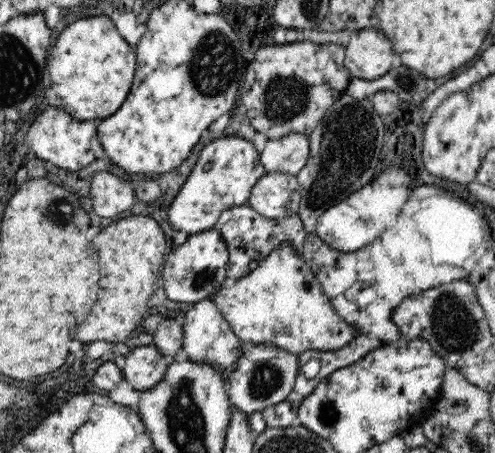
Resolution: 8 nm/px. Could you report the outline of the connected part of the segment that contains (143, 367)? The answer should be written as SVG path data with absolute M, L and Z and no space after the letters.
M153 344L133 348L124 358L124 379L139 391L150 390L156 386L173 361L172 356L162 354Z

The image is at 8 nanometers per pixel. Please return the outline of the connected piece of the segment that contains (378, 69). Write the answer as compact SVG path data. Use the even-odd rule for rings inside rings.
M374 28L353 31L345 46L346 69L362 80L376 80L392 68L392 42Z

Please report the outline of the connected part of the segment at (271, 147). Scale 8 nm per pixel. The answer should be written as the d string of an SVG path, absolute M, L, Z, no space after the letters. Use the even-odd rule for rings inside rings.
M290 133L276 140L267 140L260 155L266 172L287 172L296 175L308 160L308 137Z

